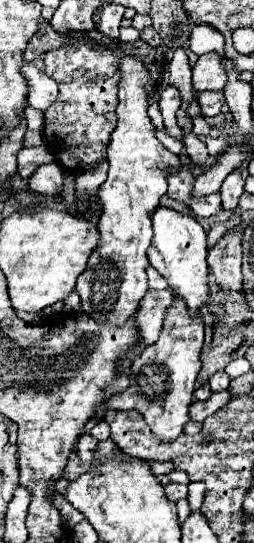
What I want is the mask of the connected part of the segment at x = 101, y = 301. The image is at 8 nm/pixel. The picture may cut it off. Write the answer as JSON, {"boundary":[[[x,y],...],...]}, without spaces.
{"boundary":[[[92,31],[90,37],[98,43],[102,43],[106,49],[110,49],[118,59],[120,59],[120,83],[118,83],[118,125],[110,137],[110,145],[108,145],[108,179],[102,183],[102,187],[98,189],[98,197],[102,201],[102,215],[98,219],[98,231],[100,231],[100,241],[98,247],[92,251],[86,271],[78,277],[76,281],[76,293],[82,299],[82,311],[88,313],[90,317],[94,317],[96,321],[110,321],[110,323],[118,323],[124,325],[124,321],[136,311],[138,303],[142,301],[142,295],[148,291],[148,281],[146,281],[146,267],[148,267],[148,257],[146,257],[146,249],[150,247],[152,241],[152,213],[160,207],[160,197],[166,195],[166,175],[168,171],[174,171],[178,167],[182,167],[180,157],[170,153],[158,139],[156,139],[156,127],[152,125],[150,117],[148,117],[148,91],[146,85],[150,81],[150,71],[148,67],[134,55],[126,55],[120,49],[120,41],[118,39],[110,39],[106,35],[102,35],[100,31]]]}

